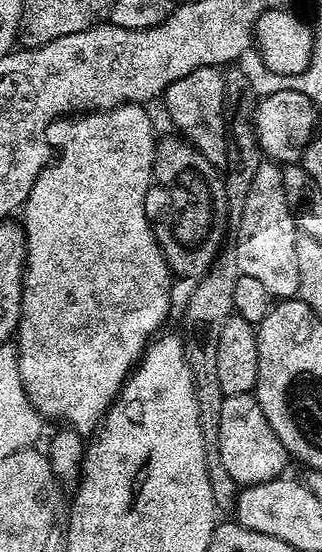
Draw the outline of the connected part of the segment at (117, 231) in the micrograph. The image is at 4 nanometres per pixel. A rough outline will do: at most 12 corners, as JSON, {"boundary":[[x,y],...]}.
{"boundary":[[145,106],[53,119],[20,211],[39,415],[102,426],[170,315]]}

